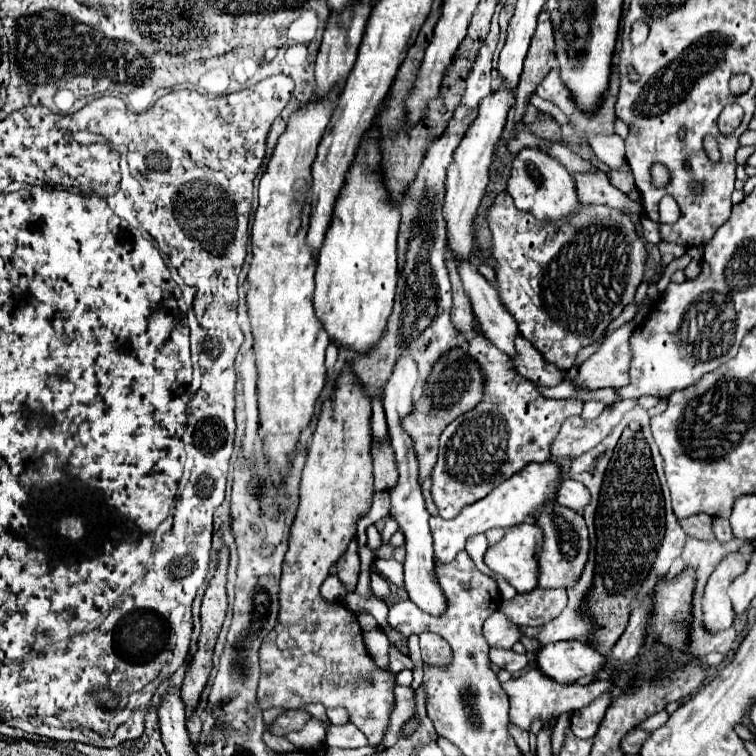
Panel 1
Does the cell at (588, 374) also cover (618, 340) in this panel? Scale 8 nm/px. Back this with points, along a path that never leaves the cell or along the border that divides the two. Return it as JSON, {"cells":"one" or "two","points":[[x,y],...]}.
{"cells":"one","points":[[604,359]]}

